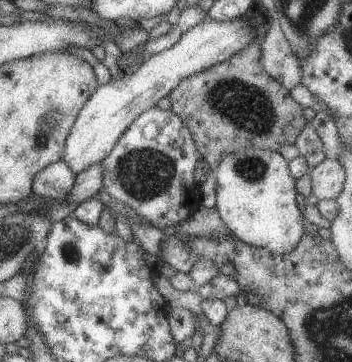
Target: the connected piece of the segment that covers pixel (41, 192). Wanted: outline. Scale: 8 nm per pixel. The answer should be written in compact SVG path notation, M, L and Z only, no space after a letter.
M64 161L50 163L35 174L31 182L31 192L44 199L59 201L67 197L74 179L75 174Z

